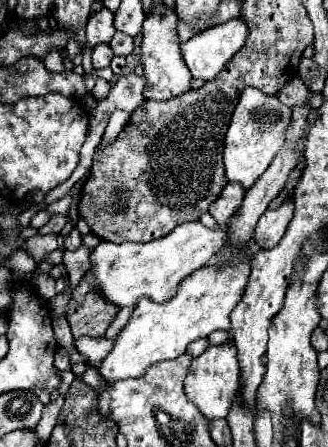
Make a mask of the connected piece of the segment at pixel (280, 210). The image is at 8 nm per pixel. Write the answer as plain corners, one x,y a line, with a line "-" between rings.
289,198
287,202
283,200
277,208
267,208
265,214
259,218
257,226
255,226
255,242
259,244
259,248
273,248
279,244
279,240
283,238
287,224
293,218
293,198

